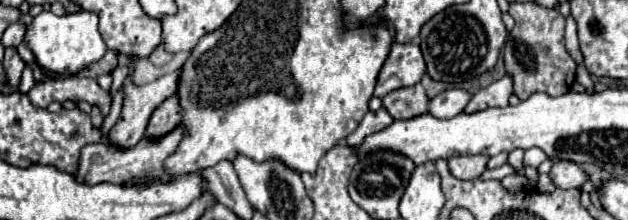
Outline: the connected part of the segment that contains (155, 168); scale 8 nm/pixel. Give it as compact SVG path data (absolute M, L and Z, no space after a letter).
M180 123L170 133L162 137L148 137L144 135L134 147L118 147L110 141L100 141L94 145L84 147L80 155L80 169L76 175L84 179L84 183L126 183L130 179L168 179L168 173L164 169L164 161L178 149L180 141L186 135L186 127Z

